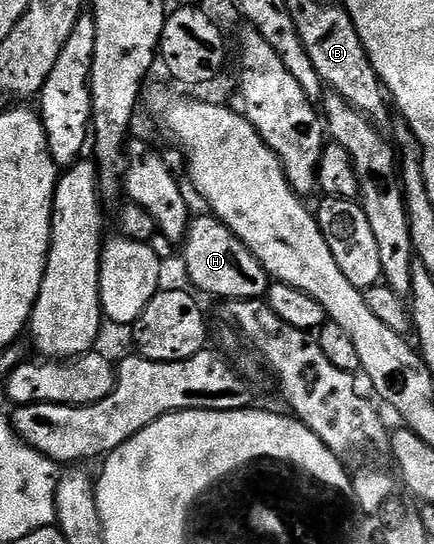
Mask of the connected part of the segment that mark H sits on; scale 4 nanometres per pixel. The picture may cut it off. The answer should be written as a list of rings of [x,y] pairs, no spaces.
[[[195,217],[186,229],[180,256],[181,252],[186,261],[186,274],[190,277],[189,285],[195,291],[215,294],[218,300],[258,300],[268,289],[268,275],[260,260],[256,260],[249,248],[218,218]]]

